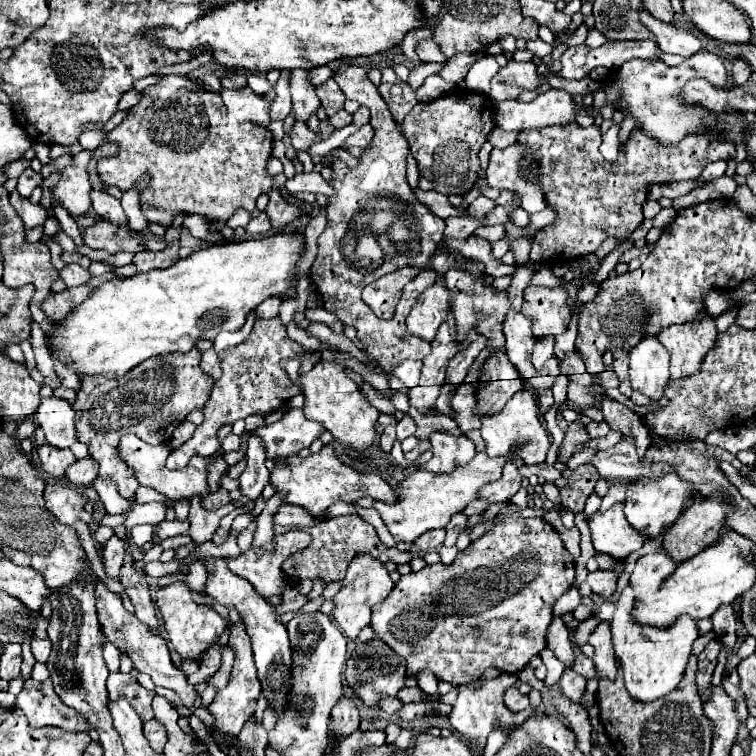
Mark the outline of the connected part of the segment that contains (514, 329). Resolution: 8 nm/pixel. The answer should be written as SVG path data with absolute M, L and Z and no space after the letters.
M509 311L505 325L505 351L513 367L519 371L521 379L535 377L537 371L531 365L531 351L535 345L535 337L531 335L531 319L517 311Z

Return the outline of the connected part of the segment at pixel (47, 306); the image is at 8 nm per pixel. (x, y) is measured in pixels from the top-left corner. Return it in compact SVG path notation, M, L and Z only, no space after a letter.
M81 285L78 287L66 288L62 292L49 295L43 303L41 303L41 311L49 317L49 319L65 319L65 315L71 313L71 309L75 305L79 305L83 299L87 299L87 295L91 293L91 287Z

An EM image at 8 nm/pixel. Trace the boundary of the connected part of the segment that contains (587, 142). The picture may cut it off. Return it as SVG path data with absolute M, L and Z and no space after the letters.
M575 121L523 131L519 133L517 143L527 147L525 161L539 163L539 185L547 205L557 211L557 221L539 231L529 253L533 263L547 265L587 257L611 235L627 239L643 223L641 207L647 199L649 183L697 179L707 163L719 159L729 161L735 157L733 141L721 135L687 135L681 143L667 145L647 137L643 129L633 129L619 151L617 161L605 161L599 153L599 127L591 125L583 129Z

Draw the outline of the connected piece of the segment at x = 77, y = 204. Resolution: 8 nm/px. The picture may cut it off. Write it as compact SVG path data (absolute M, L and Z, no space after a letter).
M81 151L79 155L75 155L73 165L69 165L61 173L61 179L53 191L59 205L67 209L67 213L73 219L85 215L91 209L91 199L87 199L87 191L91 191L89 173L87 173L91 157L93 157L91 151Z

